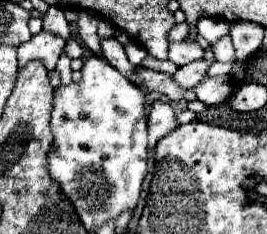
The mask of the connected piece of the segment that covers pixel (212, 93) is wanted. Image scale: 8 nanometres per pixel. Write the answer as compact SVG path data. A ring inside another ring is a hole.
M217 75L217 77L205 77L195 87L195 93L203 105L217 105L231 97L233 87L229 83L229 75Z

